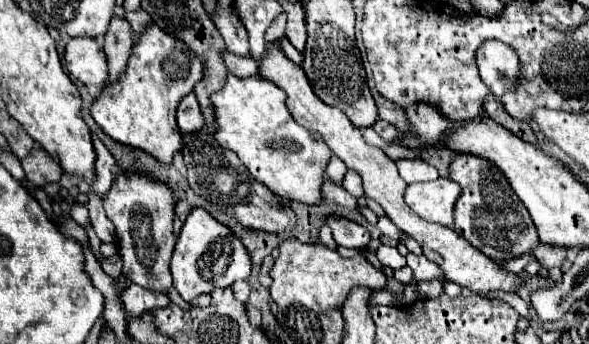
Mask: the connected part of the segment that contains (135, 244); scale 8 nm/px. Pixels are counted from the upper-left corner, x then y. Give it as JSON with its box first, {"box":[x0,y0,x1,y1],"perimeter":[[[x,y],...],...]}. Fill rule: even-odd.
{"box":[104,173,176,293],"perimeter":[[[124,173],[122,177],[114,179],[112,189],[104,197],[106,217],[116,227],[116,245],[124,261],[122,273],[128,281],[148,291],[168,293],[172,287],[172,273],[168,265],[176,243],[172,233],[174,203],[174,195],[166,185],[152,181],[142,173]]]}

